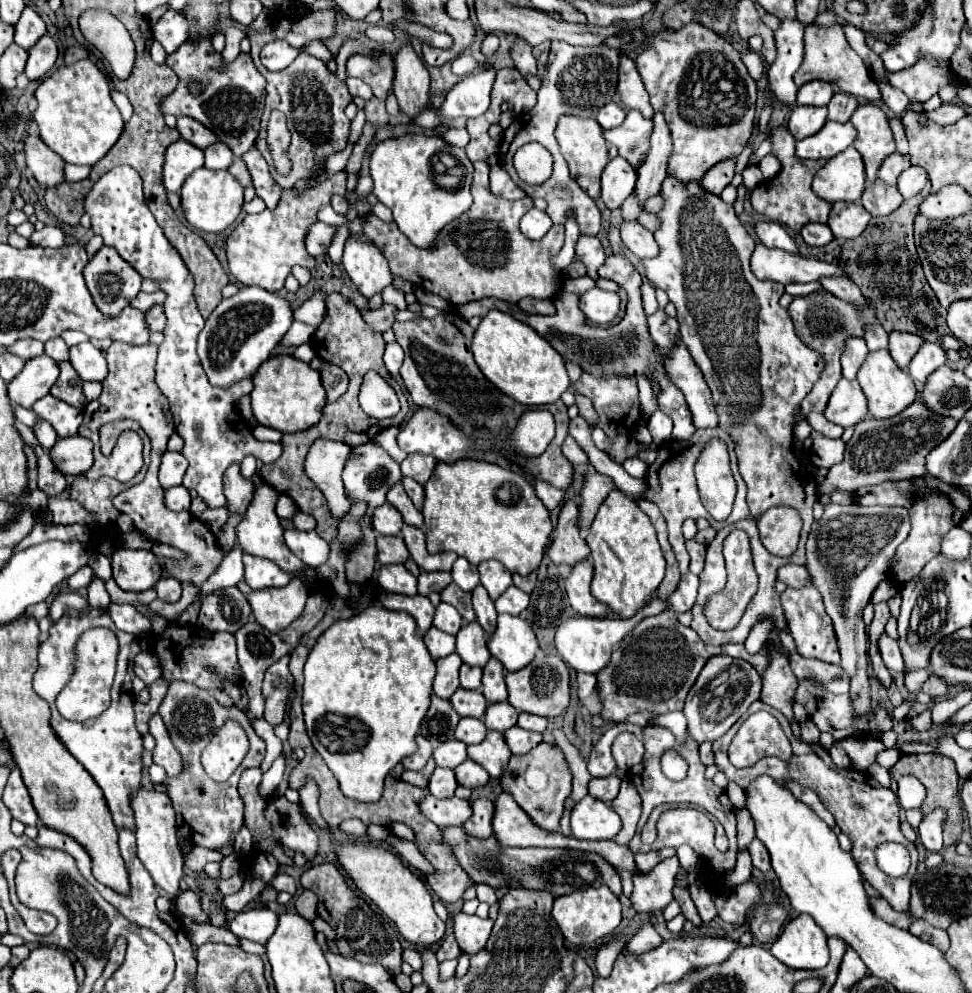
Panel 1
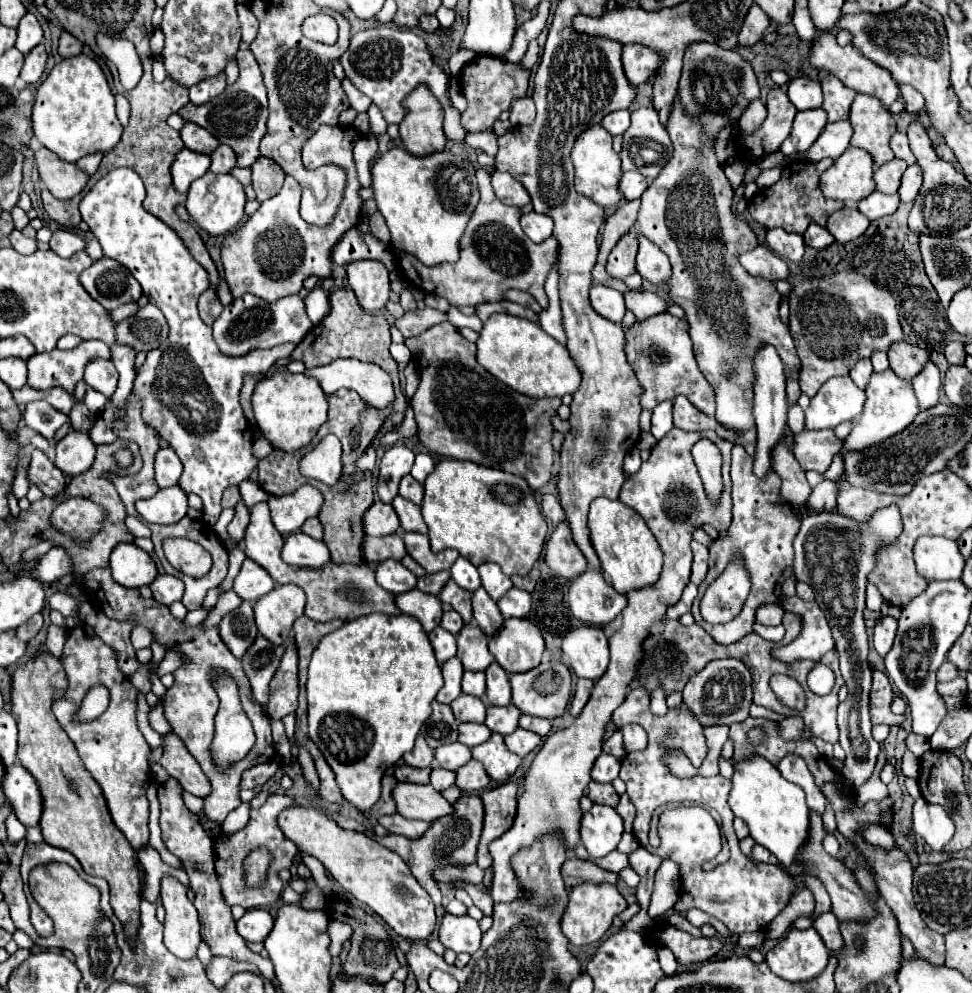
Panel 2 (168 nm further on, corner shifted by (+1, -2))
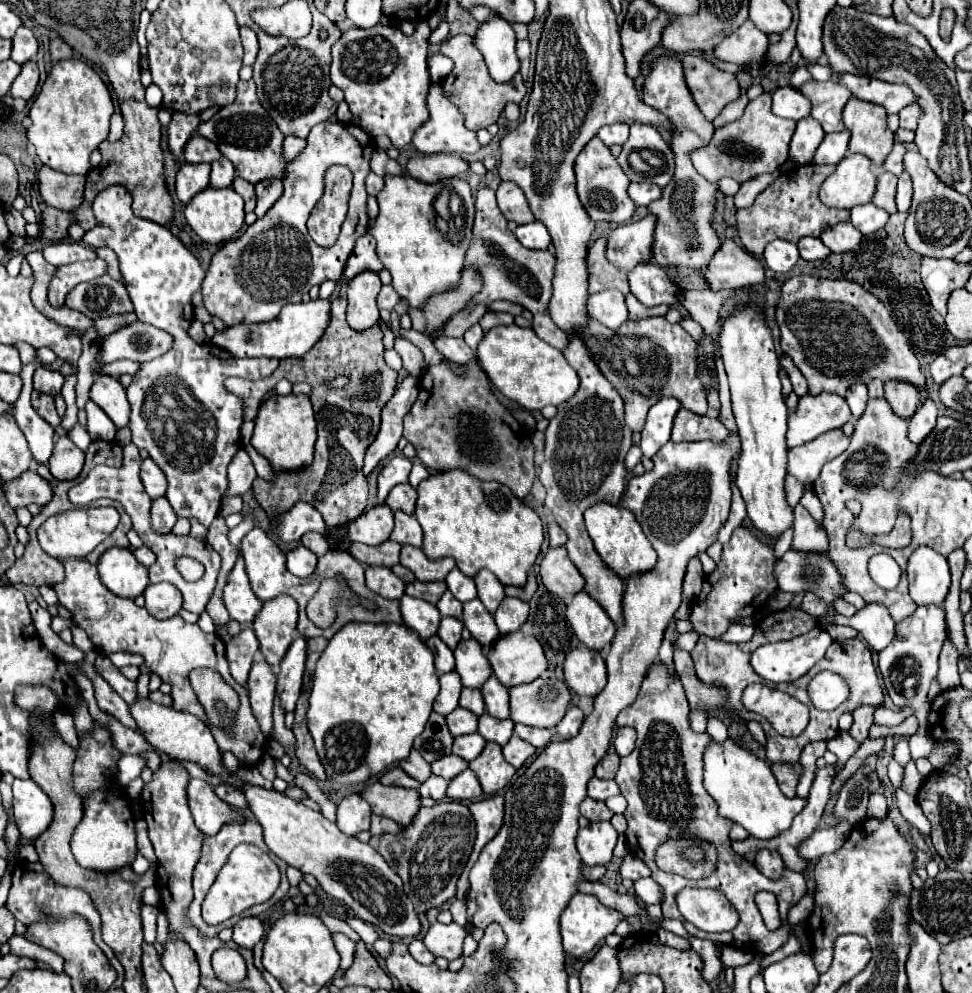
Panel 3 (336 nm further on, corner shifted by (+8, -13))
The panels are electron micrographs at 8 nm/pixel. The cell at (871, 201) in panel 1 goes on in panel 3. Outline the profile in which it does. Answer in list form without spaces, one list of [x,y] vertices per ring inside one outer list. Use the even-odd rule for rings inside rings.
[[[863,204],[851,208],[851,224],[861,232],[861,234],[873,234],[875,230],[881,230],[889,220],[889,214],[875,204]]]

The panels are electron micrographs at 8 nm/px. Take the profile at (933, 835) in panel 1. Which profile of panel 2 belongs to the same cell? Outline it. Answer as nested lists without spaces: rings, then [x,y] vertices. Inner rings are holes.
[[[920,797],[914,803],[914,833],[920,835],[932,847],[932,851],[942,851],[942,847],[954,835],[954,823],[944,807],[926,803]]]

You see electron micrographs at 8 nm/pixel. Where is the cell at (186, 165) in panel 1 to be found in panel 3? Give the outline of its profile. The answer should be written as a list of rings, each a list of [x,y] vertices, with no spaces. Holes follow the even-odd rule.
[[[181,164],[177,172],[177,198],[187,204],[197,192],[209,186],[209,164]]]

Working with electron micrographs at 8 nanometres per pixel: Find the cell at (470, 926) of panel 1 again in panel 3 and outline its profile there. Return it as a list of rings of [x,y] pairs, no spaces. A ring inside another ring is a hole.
[[[435,922],[431,924],[431,928],[427,930],[423,942],[427,946],[427,950],[433,956],[441,956],[445,960],[455,960],[463,956],[463,940],[465,940],[467,932],[463,926],[459,924],[441,924]]]

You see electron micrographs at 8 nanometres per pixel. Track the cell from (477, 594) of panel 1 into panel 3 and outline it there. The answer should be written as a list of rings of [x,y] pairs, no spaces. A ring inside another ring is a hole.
[[[477,598],[463,604],[463,624],[469,628],[471,636],[483,648],[491,646],[497,640],[497,636],[499,636],[499,630],[495,626],[493,616],[485,610],[481,600],[477,600]]]

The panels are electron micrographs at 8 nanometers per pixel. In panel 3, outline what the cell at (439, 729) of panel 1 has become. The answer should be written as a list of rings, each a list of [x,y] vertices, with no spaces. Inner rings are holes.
[[[431,712],[431,718],[423,730],[421,736],[415,738],[413,748],[427,760],[433,762],[437,758],[443,758],[447,754],[451,754],[451,744],[453,744],[453,736],[445,724],[445,716]]]

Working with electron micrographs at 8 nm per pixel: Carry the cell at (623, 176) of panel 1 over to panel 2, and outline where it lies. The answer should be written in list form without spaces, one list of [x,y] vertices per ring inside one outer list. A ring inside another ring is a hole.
[[[628,171],[620,179],[620,191],[624,193],[626,201],[640,199],[640,195],[648,189],[648,185],[650,185],[648,179],[644,175],[640,175],[638,171]]]

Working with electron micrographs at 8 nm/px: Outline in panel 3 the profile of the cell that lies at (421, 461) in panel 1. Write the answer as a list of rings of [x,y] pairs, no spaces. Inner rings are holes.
[[[415,460],[413,470],[411,470],[411,476],[409,476],[409,484],[411,484],[413,488],[417,488],[417,486],[419,486],[419,482],[421,482],[421,480],[425,480],[427,476],[429,476],[429,470],[427,470],[421,462],[417,462],[417,460]]]

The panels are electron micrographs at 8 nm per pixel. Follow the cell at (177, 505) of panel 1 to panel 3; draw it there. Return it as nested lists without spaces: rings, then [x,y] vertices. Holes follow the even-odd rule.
[[[157,498],[153,500],[151,506],[151,526],[157,530],[157,534],[167,534],[173,530],[177,522],[177,516],[173,514],[173,508],[169,506],[167,498]]]

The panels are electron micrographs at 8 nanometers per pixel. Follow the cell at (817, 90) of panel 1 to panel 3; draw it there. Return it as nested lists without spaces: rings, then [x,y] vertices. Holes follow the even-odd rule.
[[[781,86],[773,92],[773,114],[789,120],[807,118],[811,112],[809,100],[793,86]]]

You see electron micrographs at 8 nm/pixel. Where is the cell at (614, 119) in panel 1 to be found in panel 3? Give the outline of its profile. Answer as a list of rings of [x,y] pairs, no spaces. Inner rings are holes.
[[[607,124],[597,134],[605,146],[611,144],[623,144],[629,138],[629,126],[627,124]]]

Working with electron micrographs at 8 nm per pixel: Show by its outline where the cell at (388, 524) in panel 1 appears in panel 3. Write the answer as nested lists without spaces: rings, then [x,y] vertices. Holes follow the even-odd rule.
[[[373,506],[365,510],[359,518],[349,522],[349,540],[369,546],[377,546],[391,536],[393,512],[389,506]]]

